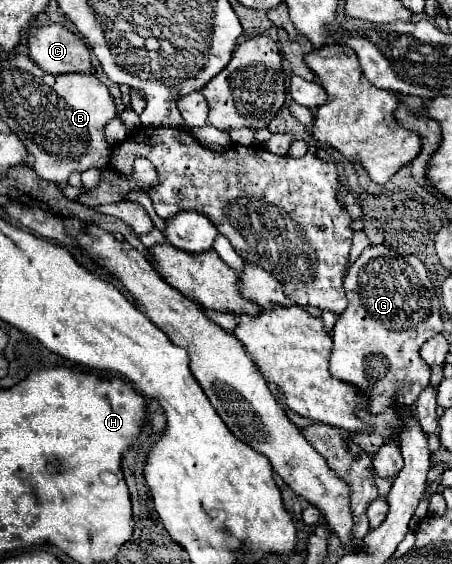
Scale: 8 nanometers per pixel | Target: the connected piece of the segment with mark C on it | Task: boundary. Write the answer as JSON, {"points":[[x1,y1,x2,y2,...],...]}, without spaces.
{"points":[[60,24,30,28,30,58,48,74,90,72,90,50,74,32]]}

